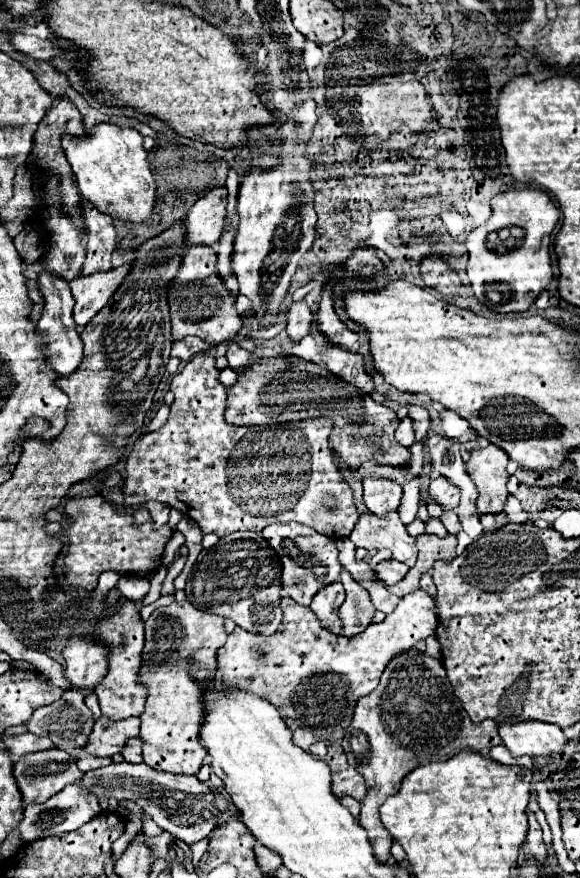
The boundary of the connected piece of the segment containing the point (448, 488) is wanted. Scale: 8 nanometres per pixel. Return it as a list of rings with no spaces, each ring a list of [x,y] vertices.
[[[442,475],[430,481],[430,491],[428,493],[430,493],[430,497],[434,501],[444,505],[444,509],[452,509],[460,501],[460,489],[454,483],[450,483],[446,477],[442,477]]]

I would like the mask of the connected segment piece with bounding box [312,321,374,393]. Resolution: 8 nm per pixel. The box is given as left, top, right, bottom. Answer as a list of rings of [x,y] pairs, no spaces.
[[[312,321],[312,337],[318,345],[318,353],[324,361],[324,365],[334,375],[338,375],[340,379],[356,385],[364,393],[372,393],[372,389],[374,389],[372,375],[366,371],[364,357],[360,353],[352,353],[348,349],[342,349],[340,345],[330,343],[330,339],[324,333],[320,333],[318,321]]]

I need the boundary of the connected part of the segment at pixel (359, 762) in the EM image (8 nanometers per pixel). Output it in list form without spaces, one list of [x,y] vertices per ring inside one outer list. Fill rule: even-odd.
[[[410,649],[390,659],[380,677],[380,685],[356,703],[342,747],[348,763],[366,779],[368,797],[362,801],[358,821],[368,831],[374,855],[380,861],[388,861],[392,837],[382,825],[378,809],[386,797],[400,789],[400,779],[408,771],[430,761],[450,759],[464,747],[482,751],[502,743],[496,721],[486,719],[482,723],[472,723],[462,703],[456,701],[458,699],[446,677],[442,661],[430,657],[428,653]]]

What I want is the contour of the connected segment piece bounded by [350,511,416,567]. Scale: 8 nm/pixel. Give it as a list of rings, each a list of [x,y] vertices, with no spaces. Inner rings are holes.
[[[392,511],[388,519],[380,519],[372,513],[362,513],[350,541],[356,547],[364,547],[368,551],[376,551],[376,547],[384,547],[392,553],[394,559],[412,567],[416,563],[416,545],[414,537],[408,535],[406,525],[402,525],[398,513]]]

